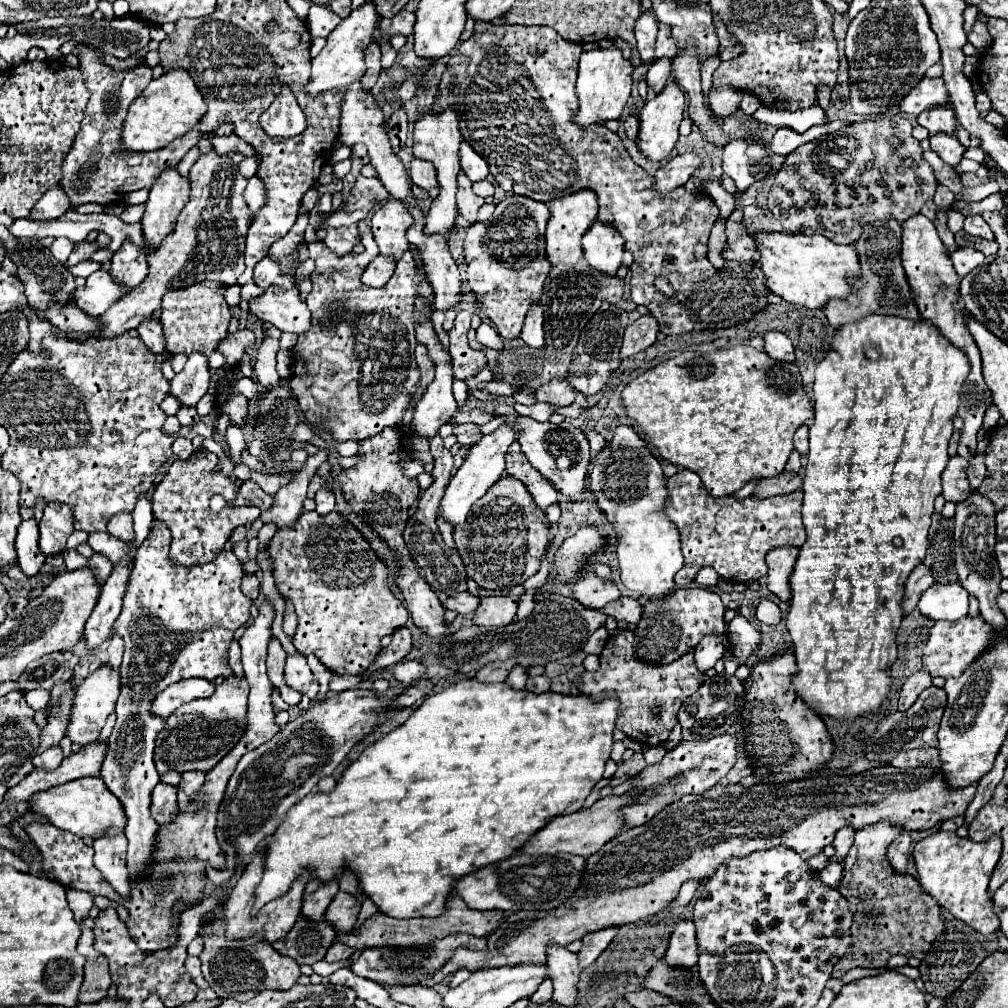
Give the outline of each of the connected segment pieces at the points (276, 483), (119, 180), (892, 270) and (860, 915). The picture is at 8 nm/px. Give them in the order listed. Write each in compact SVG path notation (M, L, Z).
M251 470L252 480L257 482L267 494L274 496L276 492L285 484L292 480L292 474L266 475Z
M82 44L78 52L80 52L78 54L80 70L84 70L84 80L92 96L90 96L90 102L82 118L82 128L76 134L76 140L62 164L60 186L68 194L72 208L86 204L86 202L112 204L112 202L122 200L124 194L132 190L148 188L164 168L178 164L184 158L184 154L192 146L198 144L200 136L209 139L220 156L230 152L242 152L244 156L256 156L256 150L234 134L232 136L214 136L211 133L203 135L196 130L176 138L176 142L172 142L164 150L154 150L148 154L132 154L130 150L124 150L120 142L124 118L128 114L130 104L150 84L152 68L146 64L140 64L140 66L134 66L132 70L112 70L112 66L104 66L104 62L100 62L102 52L98 48L90 44Z
M896 220L872 222L870 226L864 226L862 236L854 244L862 262L862 272L856 278L848 278L856 286L856 294L850 296L848 300L830 300L824 308L824 314L834 330L838 330L848 322L858 322L870 314L888 314L908 320L920 320L912 288L900 264L900 246L902 246L900 236L902 236L902 226Z
M882 820L878 824L866 826L864 830L856 830L854 844L844 858L842 866L842 880L838 892L844 896L856 896L856 910L852 922L852 944L848 946L846 954L836 964L832 978L842 978L844 972L850 968L882 968L886 962L896 956L914 956L924 958L932 948L932 942L946 930L942 912L938 902L926 896L920 890L918 880L906 880L904 874L892 870L886 858L886 846L902 832L900 826L892 826L890 822Z

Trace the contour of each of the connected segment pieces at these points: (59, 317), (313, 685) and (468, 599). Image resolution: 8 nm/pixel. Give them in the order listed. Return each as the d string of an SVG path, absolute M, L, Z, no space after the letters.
M56 302L50 304L48 312L46 312L46 320L50 320L56 328L68 332L68 330L76 330L76 332L94 332L98 328L98 322L94 316L84 314L82 310L78 310L72 304L66 304L64 308L58 308Z
M302 654L288 656L284 678L286 678L286 684L290 688L298 690L302 696L314 698L318 694L318 682L314 680L314 676L306 664L306 658Z
M460 592L456 596L450 596L446 602L444 602L444 608L448 610L456 610L458 614L472 614L478 606L480 598L478 596L472 596L470 592Z

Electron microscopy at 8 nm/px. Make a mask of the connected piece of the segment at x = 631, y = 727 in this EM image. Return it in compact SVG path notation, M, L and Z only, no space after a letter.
M620 630L616 636L610 636L602 654L600 654L600 668L596 672L582 672L582 680L578 684L578 690L582 694L592 696L592 700L604 700L610 696L620 698L620 712L618 712L618 722L616 728L620 728L626 736L638 740L642 746L658 746L666 742L670 730L678 724L678 710L690 694L694 694L706 678L706 672L696 670L694 656L692 652L680 656L676 662L670 664L654 664L654 662L644 662L642 658L636 658L636 634L632 630Z

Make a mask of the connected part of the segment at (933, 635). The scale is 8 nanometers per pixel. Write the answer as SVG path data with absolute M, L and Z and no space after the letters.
M966 616L962 620L956 622L936 622L930 628L930 638L924 646L924 670L928 670L932 676L942 676L942 678L950 678L950 676L960 676L974 660L976 656L988 648L992 640L992 628L978 616L978 618L970 618Z

